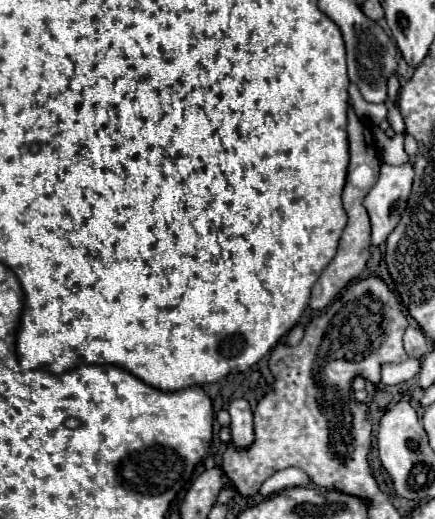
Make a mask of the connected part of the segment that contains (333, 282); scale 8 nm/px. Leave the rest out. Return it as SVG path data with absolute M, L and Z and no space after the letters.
M352 181L346 183L344 187L344 193L342 193L342 201L344 201L344 209L348 213L348 225L340 237L340 245L338 245L338 253L336 257L330 261L330 265L322 271L320 279L316 281L316 285L312 287L312 299L310 299L310 307L312 309L324 309L328 307L336 295L352 281L356 279L364 269L366 269L366 261L370 259L370 219L368 219L368 213L366 213L366 207L362 205L366 193L370 189L360 189L360 187L354 187Z

